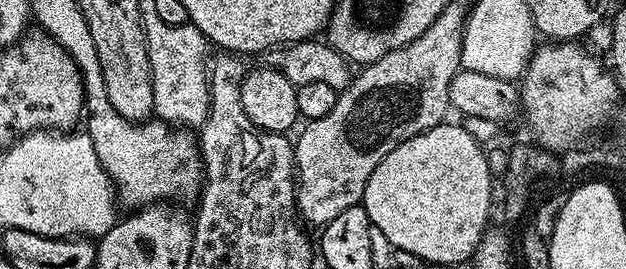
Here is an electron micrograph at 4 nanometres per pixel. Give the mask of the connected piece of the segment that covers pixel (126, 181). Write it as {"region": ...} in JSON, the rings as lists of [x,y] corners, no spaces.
{"region":[[[95,57],[88,58],[82,58],[79,63],[85,80],[84,110],[87,112],[87,123],[89,119],[87,134],[91,137],[91,145],[95,145],[95,157],[99,157],[99,165],[103,165],[114,185],[116,202],[122,208],[129,207],[125,209],[144,209],[150,203],[158,201],[185,201],[181,199],[189,199],[192,195],[194,198],[203,186],[203,164],[198,136],[192,130],[178,129],[156,117],[140,123],[132,123],[119,117],[105,95],[105,82],[99,61]]]}

